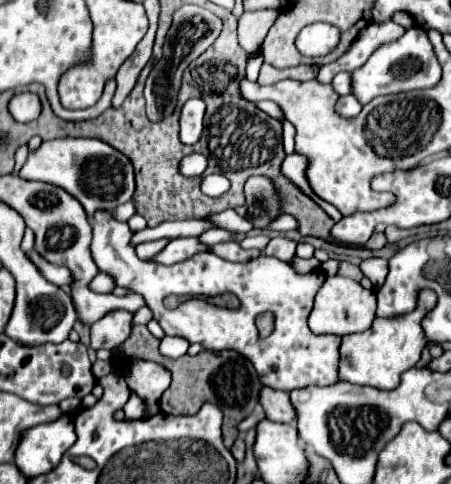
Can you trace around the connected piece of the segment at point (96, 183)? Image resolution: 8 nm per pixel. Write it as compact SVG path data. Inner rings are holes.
M59 138L43 142L37 152L29 154L19 176L61 186L81 202L91 218L95 210L109 210L131 200L135 192L133 172L133 164L125 154L97 138Z

